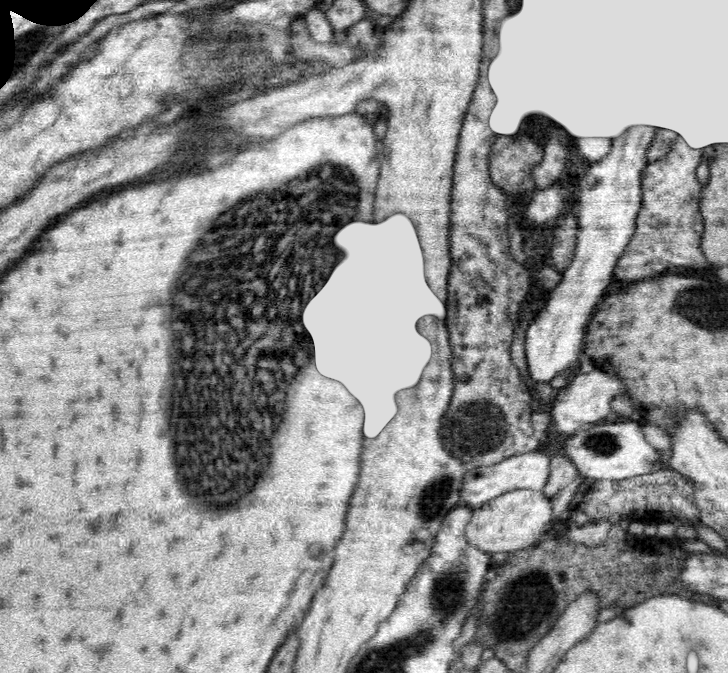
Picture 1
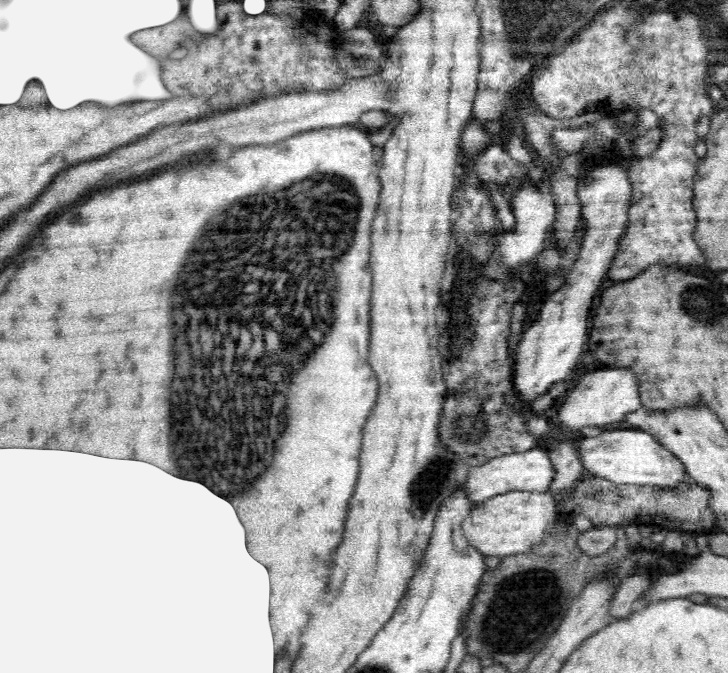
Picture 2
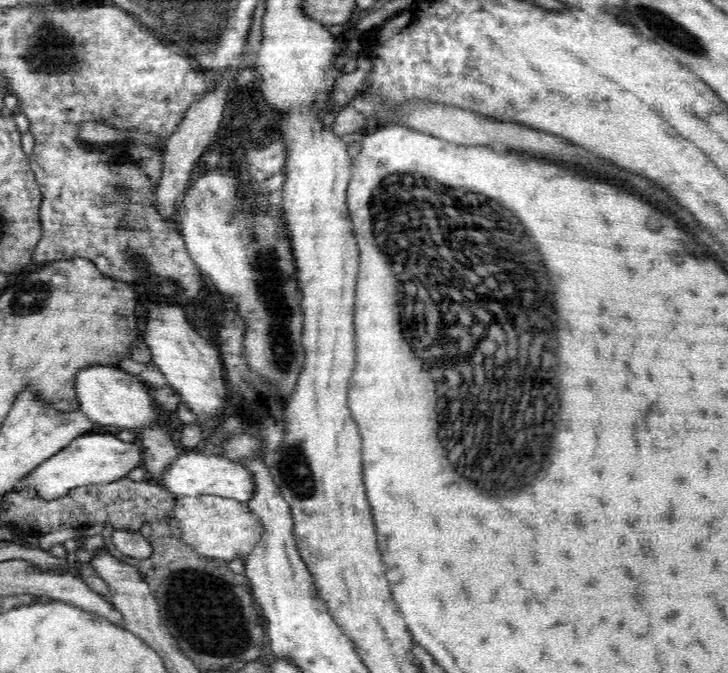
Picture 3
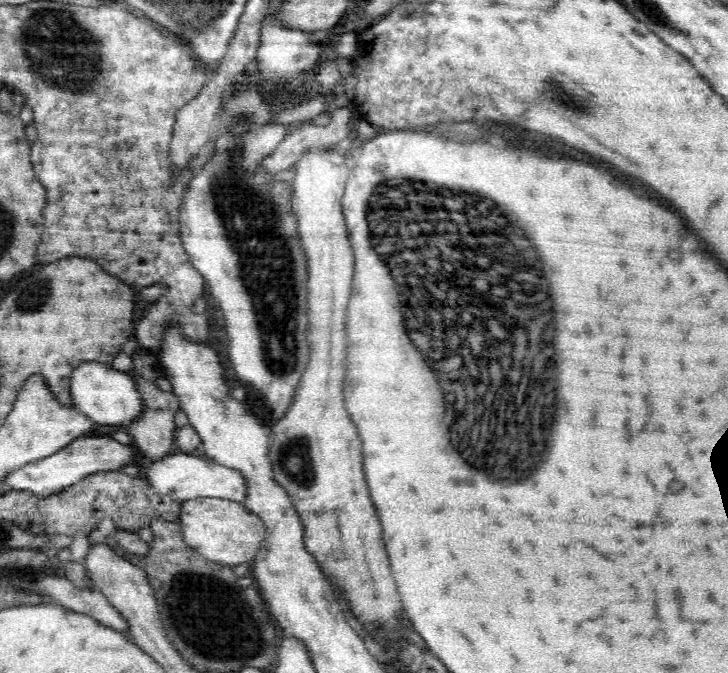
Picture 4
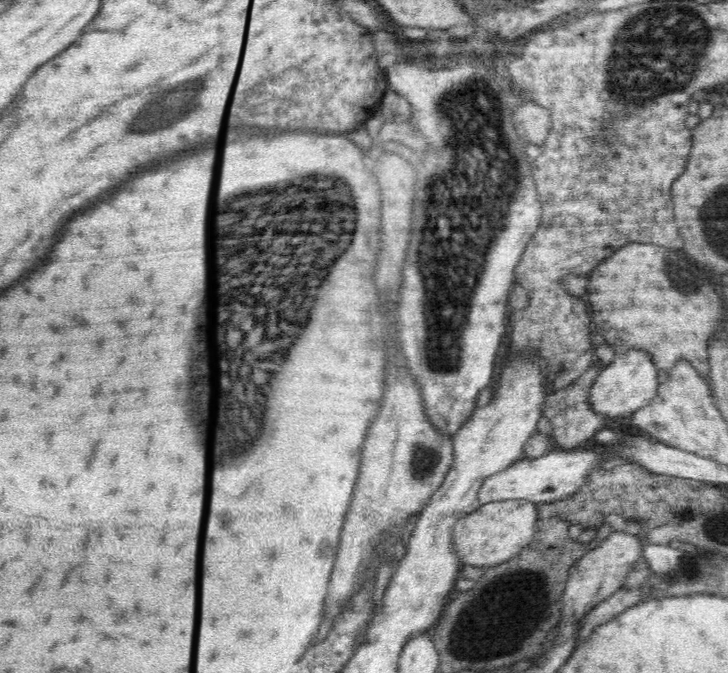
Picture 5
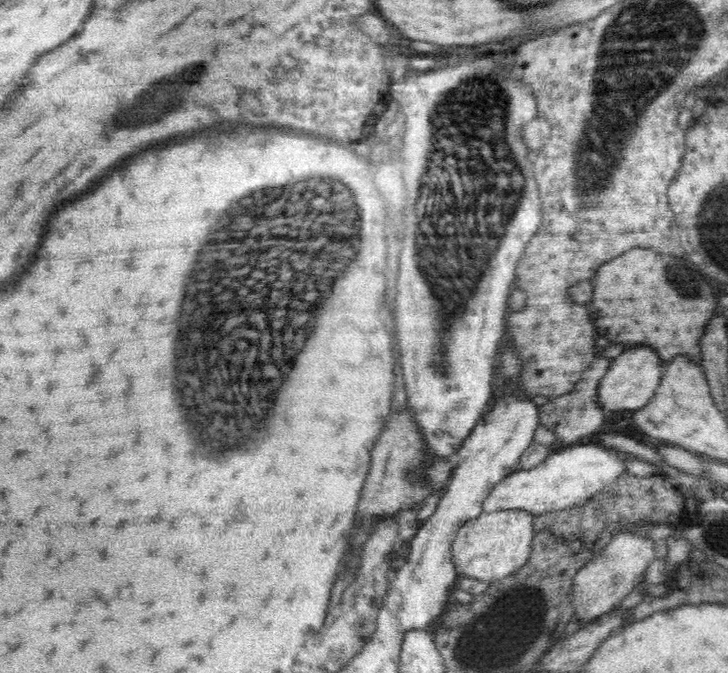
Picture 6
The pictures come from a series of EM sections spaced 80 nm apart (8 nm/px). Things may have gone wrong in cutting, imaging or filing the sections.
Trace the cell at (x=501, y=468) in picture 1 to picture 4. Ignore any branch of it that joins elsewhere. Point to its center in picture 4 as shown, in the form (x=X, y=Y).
(x=180, y=477)

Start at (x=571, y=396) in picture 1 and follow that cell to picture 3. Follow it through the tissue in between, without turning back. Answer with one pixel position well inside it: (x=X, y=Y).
(x=106, y=395)

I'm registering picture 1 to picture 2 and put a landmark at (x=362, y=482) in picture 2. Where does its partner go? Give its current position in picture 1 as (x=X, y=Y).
(x=366, y=484)

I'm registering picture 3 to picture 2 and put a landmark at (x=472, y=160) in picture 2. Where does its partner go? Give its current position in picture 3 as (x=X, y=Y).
(x=260, y=160)

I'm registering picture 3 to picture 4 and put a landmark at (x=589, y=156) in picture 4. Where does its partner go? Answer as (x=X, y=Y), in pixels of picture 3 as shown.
(x=589, y=160)

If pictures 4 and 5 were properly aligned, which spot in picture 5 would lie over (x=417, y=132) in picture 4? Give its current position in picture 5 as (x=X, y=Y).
(x=305, y=131)

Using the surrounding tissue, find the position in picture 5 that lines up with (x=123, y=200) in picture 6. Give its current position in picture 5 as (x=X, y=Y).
(x=138, y=207)

